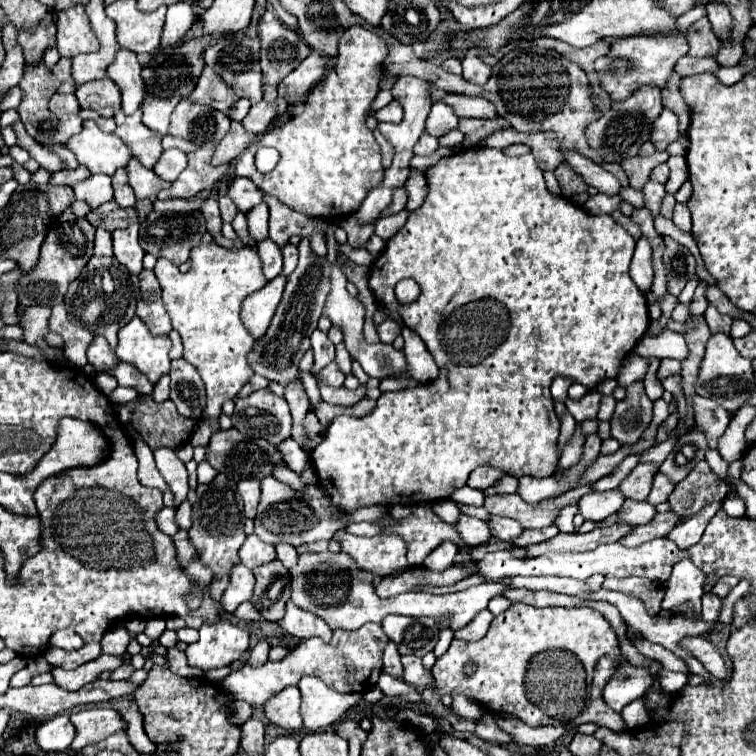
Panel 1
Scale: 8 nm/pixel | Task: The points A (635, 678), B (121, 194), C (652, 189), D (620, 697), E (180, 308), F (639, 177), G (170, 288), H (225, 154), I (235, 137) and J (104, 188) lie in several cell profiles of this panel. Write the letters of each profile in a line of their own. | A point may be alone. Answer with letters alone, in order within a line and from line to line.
A D
B
C
E G
F
H I
J

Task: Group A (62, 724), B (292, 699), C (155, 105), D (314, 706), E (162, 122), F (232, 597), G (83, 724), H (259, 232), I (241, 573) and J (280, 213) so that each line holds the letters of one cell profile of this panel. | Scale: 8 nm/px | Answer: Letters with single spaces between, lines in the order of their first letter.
A
B
C E
D
F I
G
H
J

